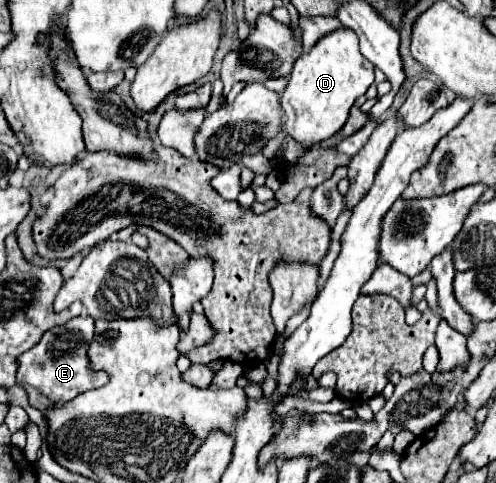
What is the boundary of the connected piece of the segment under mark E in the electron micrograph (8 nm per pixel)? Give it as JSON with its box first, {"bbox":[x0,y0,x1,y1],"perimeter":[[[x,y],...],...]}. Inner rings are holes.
{"bbox":[16,315,108,403],"perimeter":[[[86,315],[74,317],[64,325],[52,327],[48,333],[44,333],[44,337],[36,347],[18,357],[18,371],[16,371],[18,385],[28,383],[42,397],[48,397],[54,403],[68,403],[84,391],[106,385],[108,373],[94,371],[88,361],[88,345],[92,341],[92,335],[94,335],[94,319]]]}

